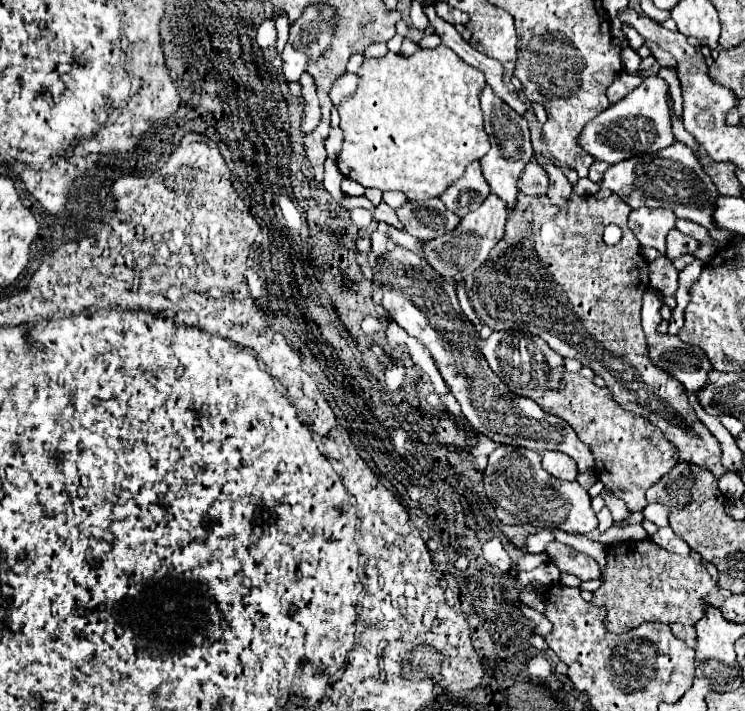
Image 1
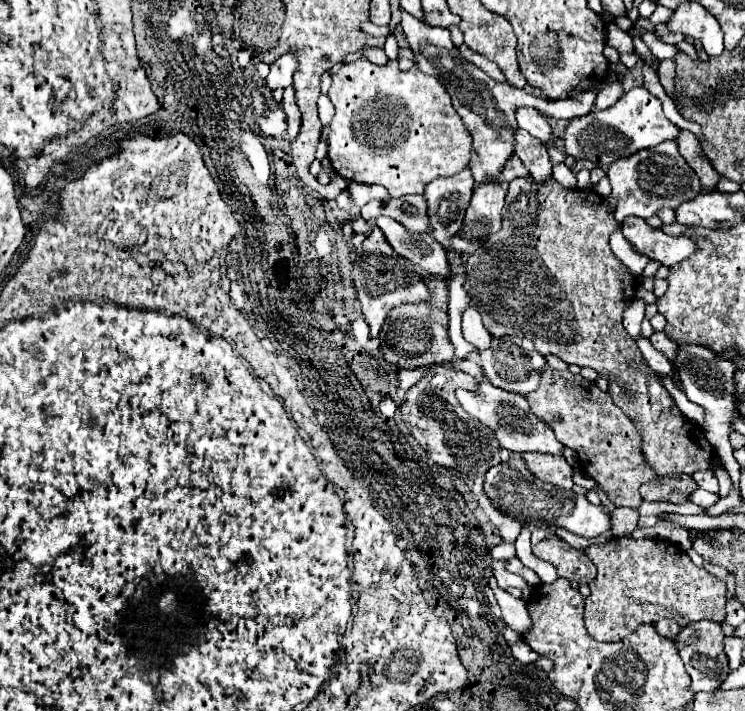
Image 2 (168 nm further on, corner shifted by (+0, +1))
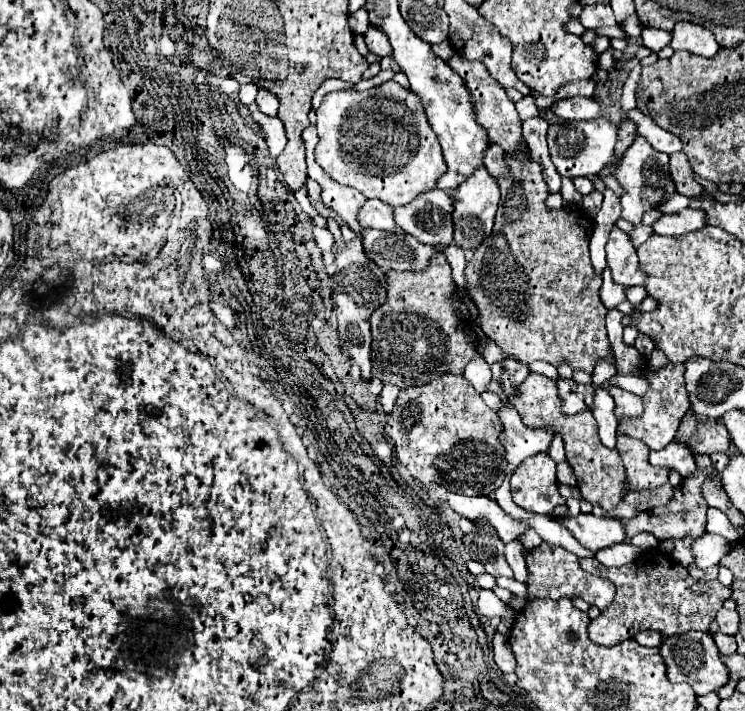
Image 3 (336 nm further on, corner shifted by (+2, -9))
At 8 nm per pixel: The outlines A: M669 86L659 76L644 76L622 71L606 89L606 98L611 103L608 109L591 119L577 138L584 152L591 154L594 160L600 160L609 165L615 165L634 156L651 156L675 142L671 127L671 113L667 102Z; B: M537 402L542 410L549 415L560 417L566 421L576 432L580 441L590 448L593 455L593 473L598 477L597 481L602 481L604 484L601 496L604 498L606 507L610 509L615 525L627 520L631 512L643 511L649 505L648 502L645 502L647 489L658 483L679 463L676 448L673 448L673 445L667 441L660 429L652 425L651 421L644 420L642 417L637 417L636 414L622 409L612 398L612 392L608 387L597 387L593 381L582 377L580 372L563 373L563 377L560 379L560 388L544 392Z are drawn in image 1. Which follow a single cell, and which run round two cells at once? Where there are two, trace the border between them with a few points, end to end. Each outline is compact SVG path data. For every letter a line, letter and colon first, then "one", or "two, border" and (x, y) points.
A: two, border (643, 75), (641, 81), (633, 89), (611, 104)
B: two, border (604, 488), (607, 488), (617, 496), (630, 512)

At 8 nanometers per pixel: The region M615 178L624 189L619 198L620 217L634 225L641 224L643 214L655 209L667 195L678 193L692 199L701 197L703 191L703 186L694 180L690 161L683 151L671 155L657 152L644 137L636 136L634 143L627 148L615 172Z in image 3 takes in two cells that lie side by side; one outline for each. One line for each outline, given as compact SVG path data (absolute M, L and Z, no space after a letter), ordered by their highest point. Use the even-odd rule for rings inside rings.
M635 137L634 143L627 148L626 153L618 165L615 178L621 184L624 193L620 196L620 217L631 224L642 223L642 216L647 210L655 209L657 204L663 202L667 195L675 193L674 182L671 181L669 155L657 152L644 137Z
M683 151L669 155L668 170L674 182L675 193L689 199L702 196L703 186L694 180L690 161Z

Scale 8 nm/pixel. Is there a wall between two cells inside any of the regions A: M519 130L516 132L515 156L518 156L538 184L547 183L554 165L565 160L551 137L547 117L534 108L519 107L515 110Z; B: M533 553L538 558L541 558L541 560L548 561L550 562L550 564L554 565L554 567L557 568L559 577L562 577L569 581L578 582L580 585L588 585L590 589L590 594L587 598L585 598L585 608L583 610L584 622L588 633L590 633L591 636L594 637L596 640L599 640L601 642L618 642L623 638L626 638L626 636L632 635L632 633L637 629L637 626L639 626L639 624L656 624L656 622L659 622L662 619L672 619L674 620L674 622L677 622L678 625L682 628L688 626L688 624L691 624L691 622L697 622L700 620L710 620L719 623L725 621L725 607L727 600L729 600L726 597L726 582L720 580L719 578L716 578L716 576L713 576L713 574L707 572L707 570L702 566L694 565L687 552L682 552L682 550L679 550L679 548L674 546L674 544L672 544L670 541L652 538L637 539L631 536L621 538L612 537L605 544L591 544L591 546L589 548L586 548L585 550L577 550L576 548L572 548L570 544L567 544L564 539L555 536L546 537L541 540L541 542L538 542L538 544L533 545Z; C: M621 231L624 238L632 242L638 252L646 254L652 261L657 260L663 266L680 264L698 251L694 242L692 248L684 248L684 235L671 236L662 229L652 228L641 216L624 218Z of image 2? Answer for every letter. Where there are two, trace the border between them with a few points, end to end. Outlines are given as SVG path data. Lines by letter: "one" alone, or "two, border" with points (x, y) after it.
A: two, border (519, 129), (523, 128), (538, 138), (554, 164)
B: two, border (584, 550), (596, 569), (595, 575), (588, 584)
C: one

